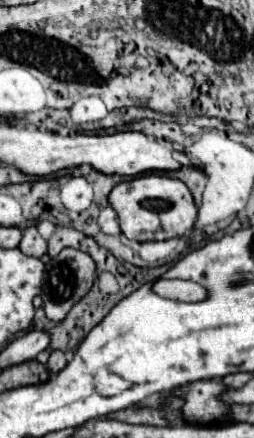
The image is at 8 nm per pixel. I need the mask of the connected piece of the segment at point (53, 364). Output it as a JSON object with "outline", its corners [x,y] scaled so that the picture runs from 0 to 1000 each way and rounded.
{"outline":[[[205,801],[205,806],[197,806],[197,820],[189,820],[189,842],[197,842],[205,852],[228,852],[252,833],[260,833],[252,806],[244,806],[244,801]]]}

